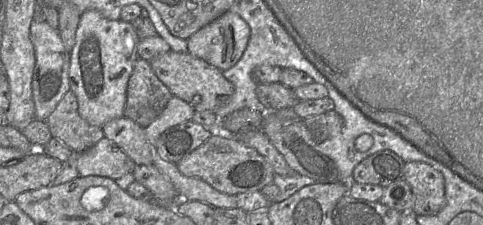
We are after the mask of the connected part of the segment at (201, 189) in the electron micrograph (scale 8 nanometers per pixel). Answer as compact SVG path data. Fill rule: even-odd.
M158 152L153 160L153 166L171 181L179 200L200 201L213 208L237 208L236 195L221 193L201 179L182 175L176 164L165 161Z

